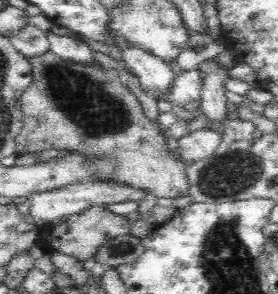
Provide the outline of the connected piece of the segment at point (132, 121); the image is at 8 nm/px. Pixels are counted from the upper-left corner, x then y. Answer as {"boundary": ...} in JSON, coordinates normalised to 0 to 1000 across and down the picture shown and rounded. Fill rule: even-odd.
{"boundary":[[[180,167],[126,194],[101,194],[115,279],[83,306],[72,371],[83,432],[58,459],[58,527],[133,527],[158,514],[216,514],[219,531],[291,531],[306,551],[392,551],[399,588],[378,626],[428,626],[565,673],[651,673],[673,667],[683,626],[669,595],[673,561],[608,514],[586,439],[522,395],[507,344],[457,299],[450,262],[414,235],[360,214],[263,211],[198,187]]]}

